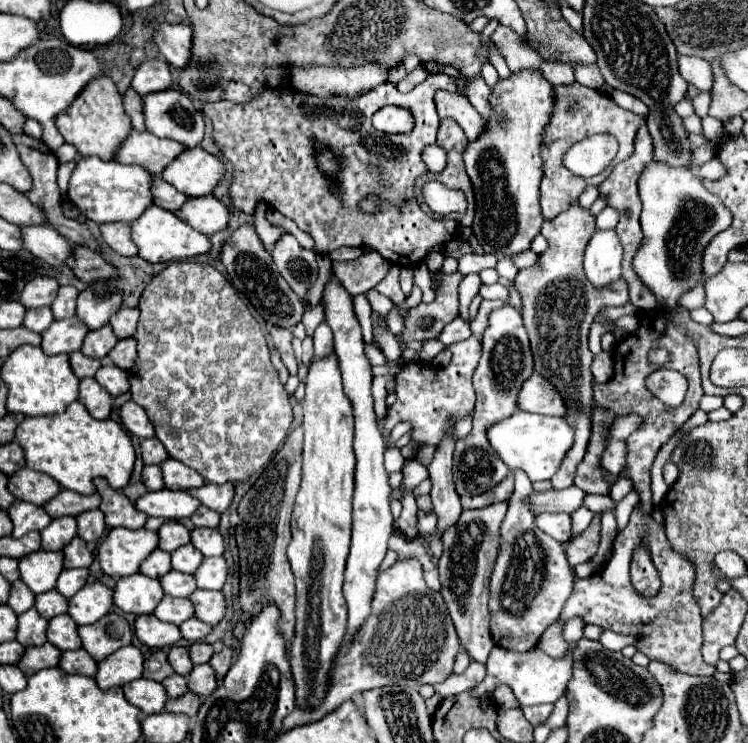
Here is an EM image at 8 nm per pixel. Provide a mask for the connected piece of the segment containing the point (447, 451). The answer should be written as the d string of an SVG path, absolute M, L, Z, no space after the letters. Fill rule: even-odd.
M447 430L443 442L439 444L435 458L431 462L431 484L433 484L433 506L435 514L439 516L439 532L455 524L455 520L461 514L461 502L453 486L451 476L451 458L453 458L453 446L455 442L449 438L451 430Z

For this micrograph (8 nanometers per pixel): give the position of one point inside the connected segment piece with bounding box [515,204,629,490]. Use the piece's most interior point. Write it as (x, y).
(559, 304)

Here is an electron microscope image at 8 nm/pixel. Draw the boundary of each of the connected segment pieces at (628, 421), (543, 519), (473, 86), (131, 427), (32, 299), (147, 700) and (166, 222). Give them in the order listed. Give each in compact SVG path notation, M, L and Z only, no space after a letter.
M619 416L617 418L617 426L613 426L615 430L611 430L613 438L617 440L627 440L627 436L639 428L639 416Z
M539 514L535 518L535 524L549 534L551 538L555 538L557 542L567 542L571 540L571 516L569 514Z
M477 78L475 82L471 82L467 86L469 94L469 102L473 104L473 108L485 118L485 116L491 116L491 104L487 104L487 96L491 96L491 88L485 84L483 78Z
M129 400L129 402L125 402L121 406L119 416L121 416L121 422L123 422L123 426L125 426L127 432L131 432L131 434L135 434L139 438L151 438L151 436L155 436L153 424L149 422L145 410L139 404L135 404L133 400Z
M37 276L25 284L23 292L19 294L19 302L25 304L25 308L49 306L55 300L57 290L59 290L59 284L55 278Z
M139 678L139 680L133 680L131 684L125 684L123 692L125 692L125 698L133 706L137 706L143 714L157 714L163 710L167 702L163 684L147 678Z
M149 206L139 220L131 222L131 236L133 242L139 248L139 256L151 264L157 262L175 262L175 260L185 260L193 256L207 254L211 250L211 242L205 234L199 234L193 230L189 224L179 220L173 212L163 210L159 206Z

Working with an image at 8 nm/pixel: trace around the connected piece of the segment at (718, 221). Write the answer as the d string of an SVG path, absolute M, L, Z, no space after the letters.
M651 162L639 180L639 196L643 202L641 212L641 228L643 228L643 242L639 250L633 256L633 268L641 282L651 290L651 294L657 298L659 308L671 312L677 308L679 298L695 288L699 282L705 280L703 276L703 252L707 244L723 230L731 226L731 212L723 208L723 202L719 202L717 196L713 196L697 178L695 170L691 168L673 168L661 162Z

